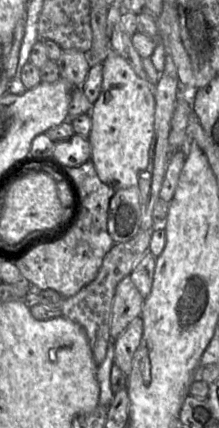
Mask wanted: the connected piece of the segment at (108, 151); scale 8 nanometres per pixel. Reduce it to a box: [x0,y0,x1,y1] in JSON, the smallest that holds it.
[88,50,156,190]

